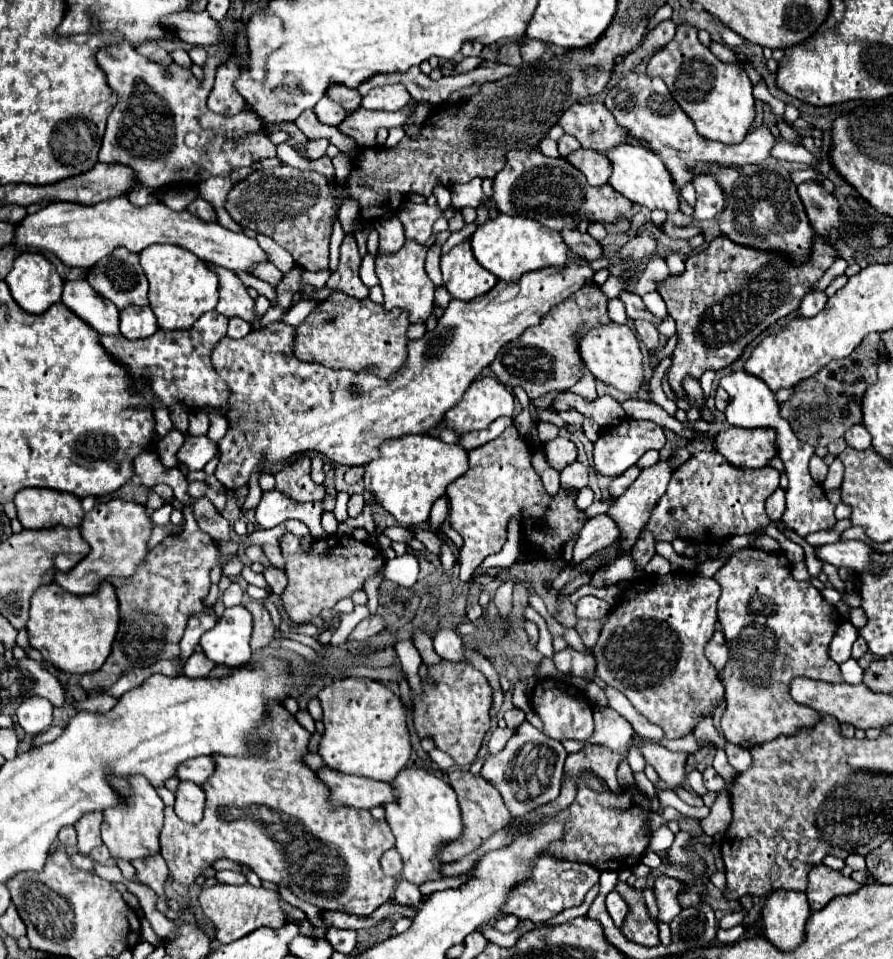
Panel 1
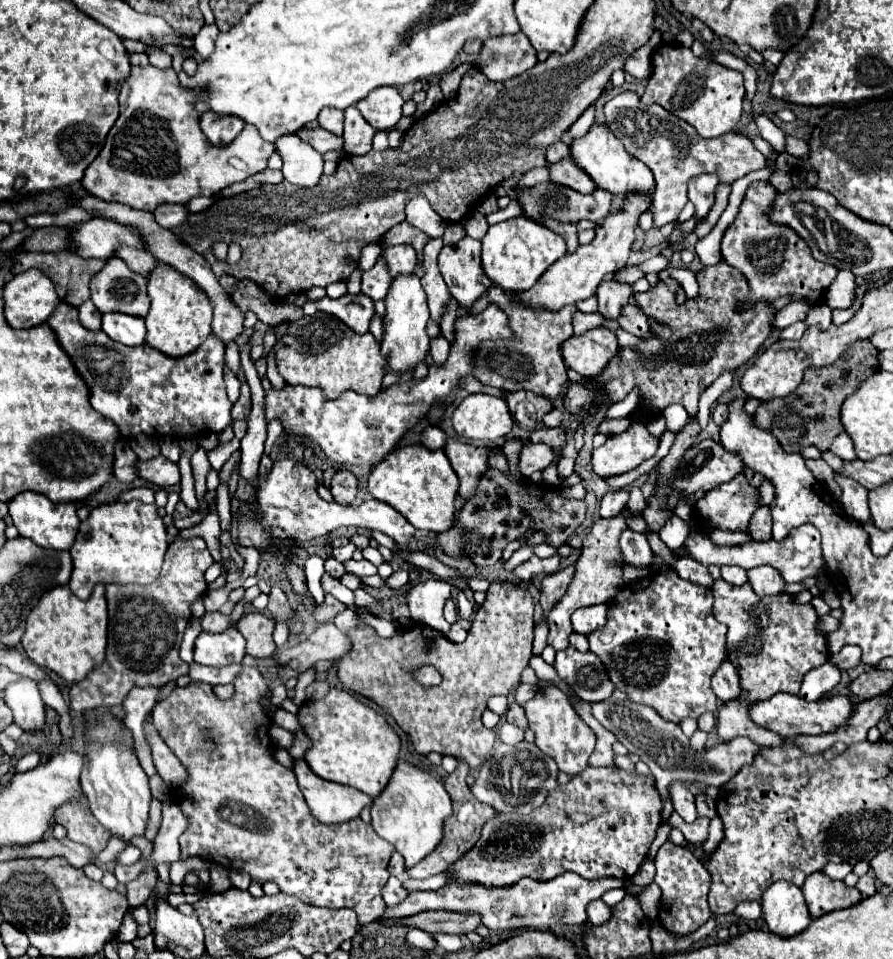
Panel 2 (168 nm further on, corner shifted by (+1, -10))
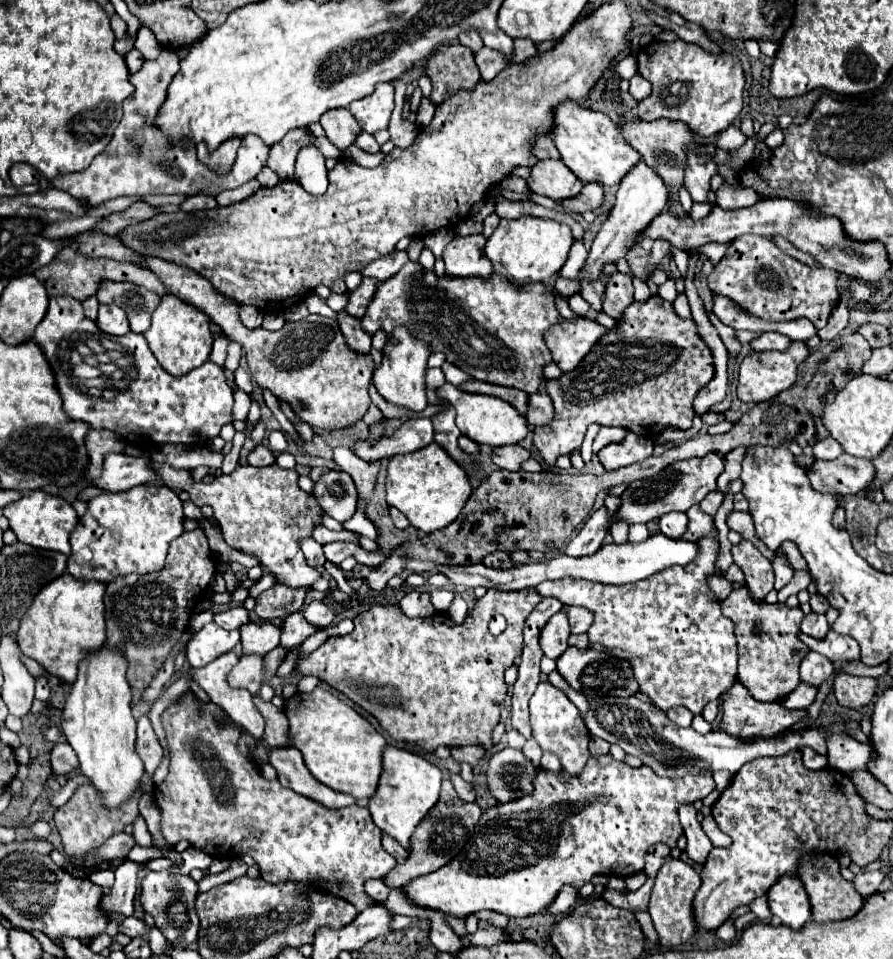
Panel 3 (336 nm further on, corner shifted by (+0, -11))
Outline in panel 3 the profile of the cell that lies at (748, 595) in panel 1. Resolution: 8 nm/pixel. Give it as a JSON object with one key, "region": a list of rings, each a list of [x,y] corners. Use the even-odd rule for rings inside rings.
{"region":[[[734,588],[730,596],[720,602],[726,618],[734,622],[738,638],[738,682],[742,682],[753,698],[780,700],[788,696],[798,684],[798,666],[808,646],[798,640],[800,622],[804,618],[800,608],[788,608],[786,604],[752,602],[748,588]]]}

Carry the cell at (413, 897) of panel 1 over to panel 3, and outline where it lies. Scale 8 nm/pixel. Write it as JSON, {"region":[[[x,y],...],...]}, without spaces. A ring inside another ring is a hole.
{"region":[[[368,880],[366,882],[366,894],[376,900],[376,902],[382,902],[386,900],[386,896],[390,894],[390,888],[382,882],[382,880]]]}

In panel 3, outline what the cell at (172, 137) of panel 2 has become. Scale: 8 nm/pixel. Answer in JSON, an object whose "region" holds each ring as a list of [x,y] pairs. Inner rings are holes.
{"region":[[[162,50],[156,60],[146,60],[144,66],[130,76],[132,86],[136,88],[130,98],[124,100],[124,118],[120,120],[112,142],[108,144],[106,152],[98,154],[92,164],[74,174],[58,176],[50,182],[58,190],[68,192],[74,198],[86,198],[92,206],[100,206],[106,200],[118,196],[146,196],[146,194],[198,194],[208,192],[210,196],[220,194],[222,190],[238,188],[240,184],[258,176],[258,172],[266,166],[270,148],[258,140],[258,136],[248,134],[242,138],[236,164],[232,172],[226,176],[216,176],[210,168],[198,162],[196,150],[192,146],[170,146],[162,132],[152,126],[152,118],[156,116],[158,108],[166,100],[166,86],[178,72],[178,54],[172,50]],[[126,126],[132,126],[132,134],[126,138]]]}

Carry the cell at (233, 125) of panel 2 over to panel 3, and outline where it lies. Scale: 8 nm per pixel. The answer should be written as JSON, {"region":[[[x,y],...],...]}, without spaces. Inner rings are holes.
{"region":[[[240,138],[236,140],[226,140],[226,144],[220,144],[212,154],[208,154],[208,148],[204,142],[198,144],[198,160],[206,164],[212,172],[224,174],[230,172],[234,160],[236,160],[236,150],[240,146]]]}

